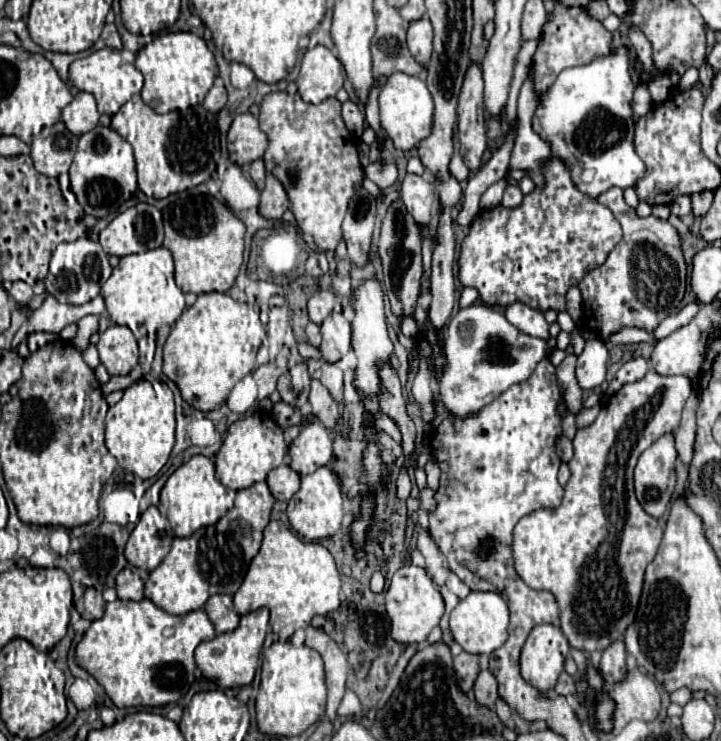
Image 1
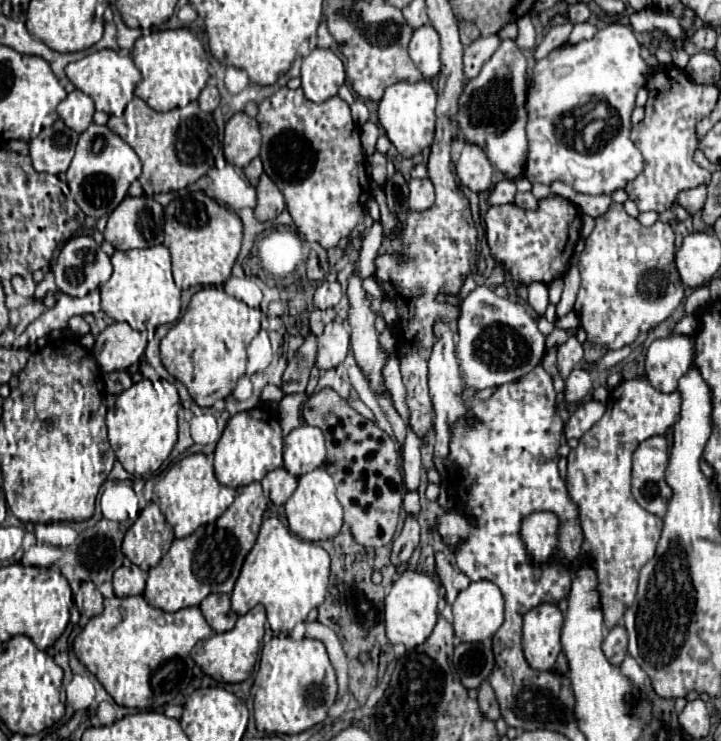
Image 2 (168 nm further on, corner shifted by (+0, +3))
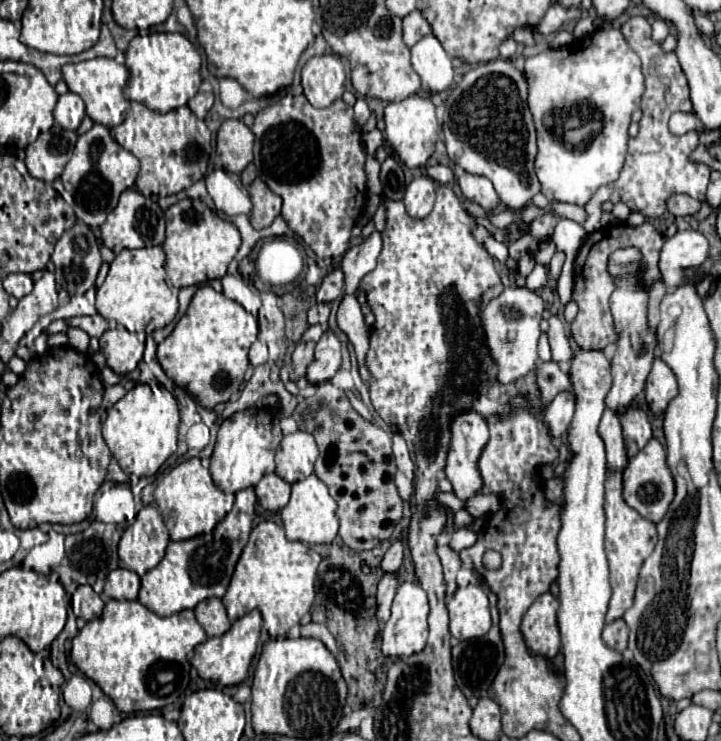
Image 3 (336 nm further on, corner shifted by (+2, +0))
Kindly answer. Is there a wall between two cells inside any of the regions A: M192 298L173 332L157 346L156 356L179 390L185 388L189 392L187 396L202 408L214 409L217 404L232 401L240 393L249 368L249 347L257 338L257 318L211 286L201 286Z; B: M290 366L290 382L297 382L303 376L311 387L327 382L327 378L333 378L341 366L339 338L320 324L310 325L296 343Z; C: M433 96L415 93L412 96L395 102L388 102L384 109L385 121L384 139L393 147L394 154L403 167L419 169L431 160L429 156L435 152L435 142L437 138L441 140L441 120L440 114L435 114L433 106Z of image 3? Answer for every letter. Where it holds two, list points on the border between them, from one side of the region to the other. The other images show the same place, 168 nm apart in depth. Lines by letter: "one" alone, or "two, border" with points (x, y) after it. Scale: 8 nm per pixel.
A: one
B: two, border (325, 328), (314, 345), (313, 359), (306, 367), (306, 375)
C: one

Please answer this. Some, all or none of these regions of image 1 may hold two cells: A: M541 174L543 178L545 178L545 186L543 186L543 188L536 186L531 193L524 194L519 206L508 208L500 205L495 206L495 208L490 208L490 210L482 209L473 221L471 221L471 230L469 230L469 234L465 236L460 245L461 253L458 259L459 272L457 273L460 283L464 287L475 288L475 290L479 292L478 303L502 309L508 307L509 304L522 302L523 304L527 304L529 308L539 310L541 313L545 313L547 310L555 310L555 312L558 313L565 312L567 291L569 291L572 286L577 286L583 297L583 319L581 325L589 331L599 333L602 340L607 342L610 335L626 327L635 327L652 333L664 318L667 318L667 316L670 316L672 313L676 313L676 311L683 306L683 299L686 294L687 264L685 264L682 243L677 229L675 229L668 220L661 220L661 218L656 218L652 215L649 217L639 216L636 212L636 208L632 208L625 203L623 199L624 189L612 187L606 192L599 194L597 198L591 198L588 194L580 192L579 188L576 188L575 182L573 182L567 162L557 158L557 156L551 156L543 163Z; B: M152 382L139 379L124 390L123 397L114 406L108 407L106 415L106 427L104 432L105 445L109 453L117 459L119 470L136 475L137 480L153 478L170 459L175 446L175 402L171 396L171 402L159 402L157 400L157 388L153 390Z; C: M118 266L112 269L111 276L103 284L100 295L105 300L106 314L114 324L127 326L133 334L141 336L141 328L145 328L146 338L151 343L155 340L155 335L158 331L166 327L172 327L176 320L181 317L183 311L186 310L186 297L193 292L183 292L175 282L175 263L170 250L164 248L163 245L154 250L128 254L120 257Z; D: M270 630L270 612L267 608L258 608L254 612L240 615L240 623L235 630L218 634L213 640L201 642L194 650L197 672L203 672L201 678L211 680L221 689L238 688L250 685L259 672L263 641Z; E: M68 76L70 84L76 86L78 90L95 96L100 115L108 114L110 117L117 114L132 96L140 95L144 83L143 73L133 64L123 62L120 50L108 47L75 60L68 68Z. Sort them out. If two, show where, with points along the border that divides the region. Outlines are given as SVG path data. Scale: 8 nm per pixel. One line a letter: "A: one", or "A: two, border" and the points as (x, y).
A: two, border (596, 198), (620, 224), (621, 237), (608, 252), (604, 262), (591, 269), (577, 285)
B: one
C: one
D: one
E: one

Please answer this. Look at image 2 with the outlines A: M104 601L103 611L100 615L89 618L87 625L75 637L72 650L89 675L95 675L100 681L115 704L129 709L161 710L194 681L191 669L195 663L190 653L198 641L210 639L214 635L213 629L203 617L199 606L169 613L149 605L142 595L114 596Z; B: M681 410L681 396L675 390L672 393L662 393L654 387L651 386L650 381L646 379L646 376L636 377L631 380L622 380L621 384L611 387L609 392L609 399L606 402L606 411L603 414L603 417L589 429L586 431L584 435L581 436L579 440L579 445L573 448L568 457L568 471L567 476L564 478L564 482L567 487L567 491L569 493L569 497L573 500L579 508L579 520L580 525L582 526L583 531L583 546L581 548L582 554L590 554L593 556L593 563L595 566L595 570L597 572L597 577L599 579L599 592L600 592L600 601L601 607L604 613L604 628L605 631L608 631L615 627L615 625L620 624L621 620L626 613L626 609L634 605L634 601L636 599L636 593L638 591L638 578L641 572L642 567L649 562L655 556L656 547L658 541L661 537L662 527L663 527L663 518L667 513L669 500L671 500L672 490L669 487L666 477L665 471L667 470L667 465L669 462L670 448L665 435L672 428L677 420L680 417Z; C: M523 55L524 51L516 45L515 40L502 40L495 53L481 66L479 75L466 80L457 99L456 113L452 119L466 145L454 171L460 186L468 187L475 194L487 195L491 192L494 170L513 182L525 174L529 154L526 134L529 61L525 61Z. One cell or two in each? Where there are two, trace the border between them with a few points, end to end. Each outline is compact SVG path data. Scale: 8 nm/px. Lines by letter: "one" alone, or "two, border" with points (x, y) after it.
A: one
B: two, border (664, 436), (649, 436), (635, 449), (631, 458), (633, 497), (649, 512), (662, 518)
C: two, border (466, 144), (478, 146), (494, 169)

